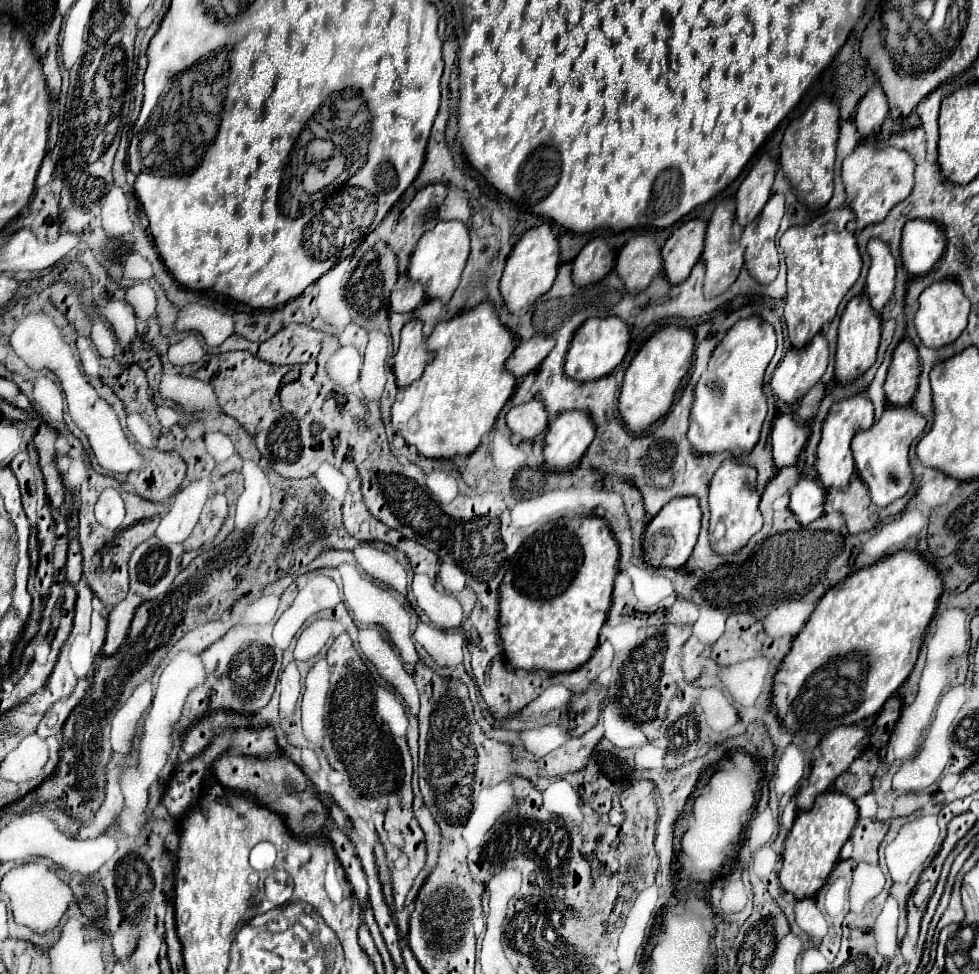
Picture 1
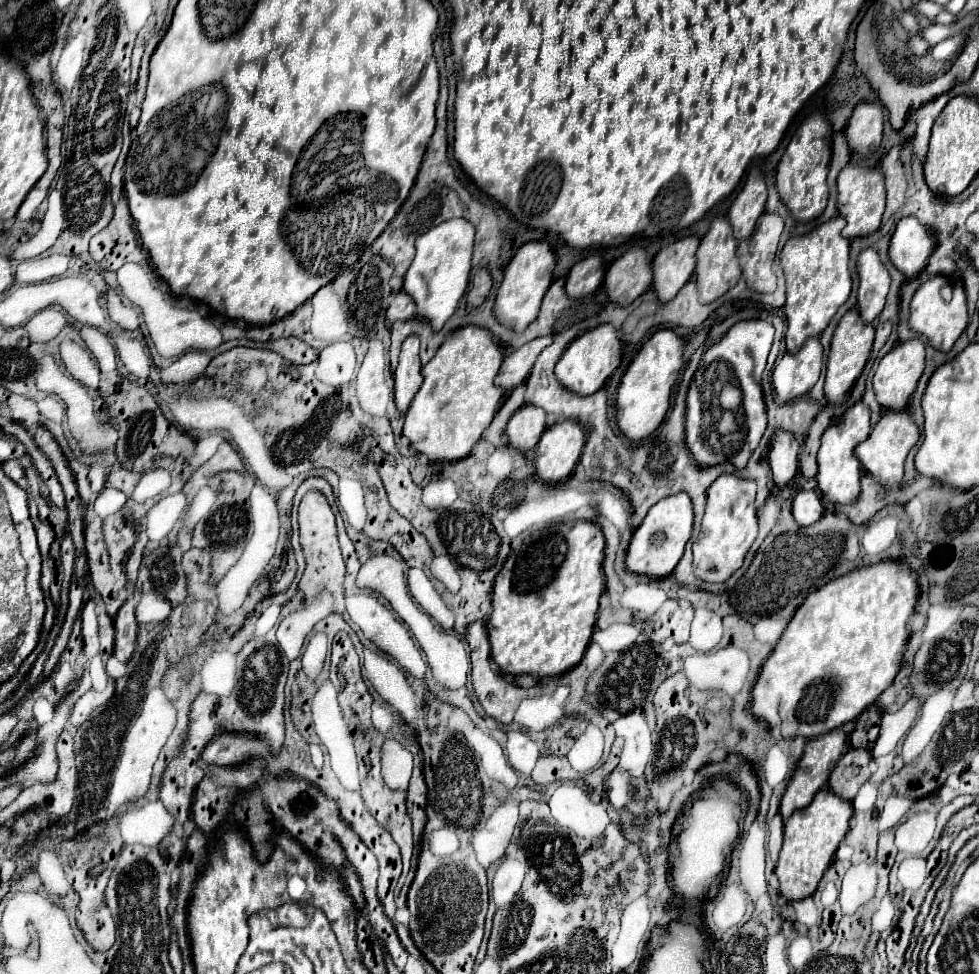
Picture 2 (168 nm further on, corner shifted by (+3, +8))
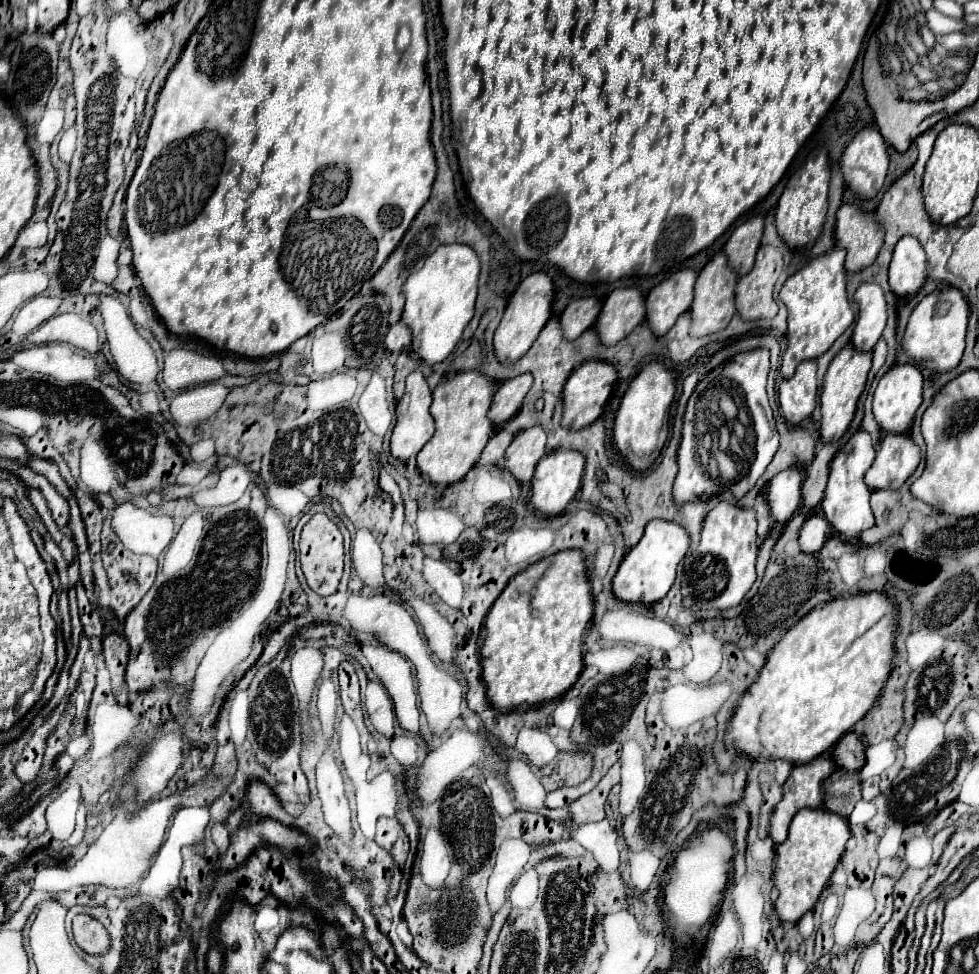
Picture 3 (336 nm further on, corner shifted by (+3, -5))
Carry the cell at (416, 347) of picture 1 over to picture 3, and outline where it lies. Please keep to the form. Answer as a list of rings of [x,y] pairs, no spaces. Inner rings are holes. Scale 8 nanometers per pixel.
[[[418,370],[410,372],[406,378],[406,392],[398,400],[398,406],[396,406],[396,426],[392,430],[392,456],[400,458],[400,460],[408,460],[408,458],[416,456],[418,450],[432,438],[434,420],[428,412],[430,404],[432,404],[432,394],[426,384],[426,378]]]

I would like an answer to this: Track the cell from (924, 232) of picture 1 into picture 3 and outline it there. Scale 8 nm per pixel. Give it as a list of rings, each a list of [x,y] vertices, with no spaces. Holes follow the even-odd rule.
[[[904,236],[890,260],[890,290],[898,296],[916,294],[926,280],[926,254],[918,238]]]

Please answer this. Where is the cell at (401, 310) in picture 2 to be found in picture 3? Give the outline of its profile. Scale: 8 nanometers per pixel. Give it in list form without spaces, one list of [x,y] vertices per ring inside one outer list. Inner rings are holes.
[[[402,322],[392,324],[390,330],[388,330],[388,334],[386,334],[386,338],[384,338],[384,346],[390,352],[410,350],[410,342],[412,342],[410,328],[406,328],[406,324],[402,324]]]

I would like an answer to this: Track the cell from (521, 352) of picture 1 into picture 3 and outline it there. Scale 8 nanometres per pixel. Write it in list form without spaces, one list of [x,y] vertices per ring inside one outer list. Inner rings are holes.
[[[526,372],[526,374],[520,374],[516,378],[500,382],[500,386],[492,398],[492,406],[488,410],[488,416],[494,424],[500,426],[500,424],[508,422],[518,412],[524,396],[528,394],[528,390],[532,386],[532,380],[534,380],[532,374]]]

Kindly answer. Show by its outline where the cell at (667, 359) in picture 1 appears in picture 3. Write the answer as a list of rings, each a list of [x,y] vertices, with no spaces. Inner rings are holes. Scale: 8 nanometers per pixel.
[[[648,362],[642,366],[642,370],[636,374],[626,394],[622,396],[622,402],[614,420],[614,444],[634,470],[646,470],[658,458],[660,454],[658,436],[666,418],[666,412],[674,400],[674,394],[676,394],[676,386],[674,386],[672,372],[660,362]]]

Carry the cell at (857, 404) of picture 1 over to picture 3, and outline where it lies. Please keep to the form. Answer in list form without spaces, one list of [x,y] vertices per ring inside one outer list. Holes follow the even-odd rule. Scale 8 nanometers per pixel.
[[[858,430],[834,456],[830,462],[830,476],[828,476],[828,486],[822,498],[822,512],[826,520],[834,526],[836,532],[840,532],[846,538],[856,538],[862,530],[874,526],[874,516],[868,504],[870,498],[870,488],[864,484],[864,474],[874,462],[874,446],[870,440],[870,434],[866,430]]]

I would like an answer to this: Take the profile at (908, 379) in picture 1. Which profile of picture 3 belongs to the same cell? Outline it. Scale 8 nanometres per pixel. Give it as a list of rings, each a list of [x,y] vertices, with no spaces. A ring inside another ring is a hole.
[[[896,364],[890,368],[878,382],[874,392],[874,418],[884,432],[908,432],[912,426],[912,418],[922,404],[922,374],[912,364]]]

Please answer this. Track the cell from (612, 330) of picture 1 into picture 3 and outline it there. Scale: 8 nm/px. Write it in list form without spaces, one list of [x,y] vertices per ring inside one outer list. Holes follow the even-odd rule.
[[[586,360],[574,372],[568,376],[564,384],[564,416],[562,416],[562,426],[568,428],[582,428],[586,424],[592,424],[596,418],[600,418],[604,404],[612,392],[612,384],[616,382],[618,372],[610,362],[604,360]]]

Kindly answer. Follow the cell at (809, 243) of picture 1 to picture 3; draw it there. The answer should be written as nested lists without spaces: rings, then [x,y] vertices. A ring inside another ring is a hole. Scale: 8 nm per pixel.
[[[836,246],[830,252],[814,258],[796,274],[792,274],[784,282],[778,294],[788,308],[788,334],[786,334],[788,348],[782,356],[782,366],[780,366],[780,372],[784,378],[794,376],[796,366],[802,360],[822,356],[854,320],[854,310],[846,294],[844,256],[846,256],[846,250]]]

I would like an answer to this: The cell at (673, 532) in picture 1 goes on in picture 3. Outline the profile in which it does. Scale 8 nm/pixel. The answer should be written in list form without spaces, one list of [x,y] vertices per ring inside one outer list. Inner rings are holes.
[[[652,520],[646,526],[642,540],[624,556],[612,580],[612,590],[616,598],[624,602],[642,602],[642,604],[660,602],[674,584],[678,562],[686,556],[688,548],[690,548],[690,536],[686,528],[682,528],[682,524],[670,520]]]

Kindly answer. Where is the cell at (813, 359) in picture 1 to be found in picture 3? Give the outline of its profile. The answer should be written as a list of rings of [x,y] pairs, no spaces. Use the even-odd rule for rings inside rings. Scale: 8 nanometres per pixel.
[[[804,360],[798,364],[796,374],[780,384],[778,400],[784,418],[790,424],[798,424],[808,418],[816,406],[818,380],[816,380],[816,360]]]

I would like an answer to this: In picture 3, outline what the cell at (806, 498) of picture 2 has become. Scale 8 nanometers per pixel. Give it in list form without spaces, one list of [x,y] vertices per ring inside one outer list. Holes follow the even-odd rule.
[[[812,514],[810,518],[806,518],[806,522],[800,528],[800,548],[802,552],[818,552],[824,542],[830,538],[832,528],[830,524],[824,520],[824,516],[820,514]]]

